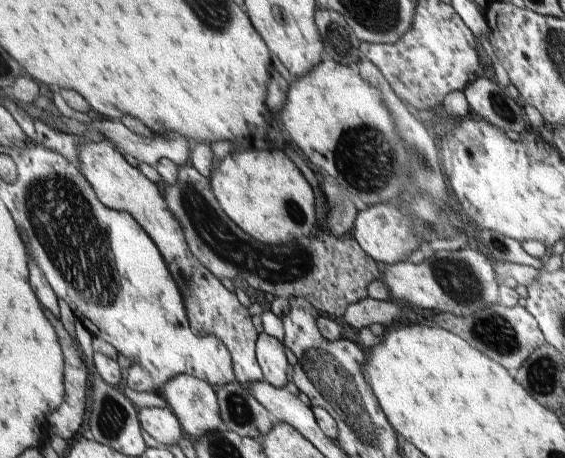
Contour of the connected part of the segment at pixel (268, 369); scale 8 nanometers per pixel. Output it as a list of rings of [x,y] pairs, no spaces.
[[[263,331],[257,341],[257,357],[262,368],[264,381],[275,387],[287,385],[287,357],[285,345]]]

